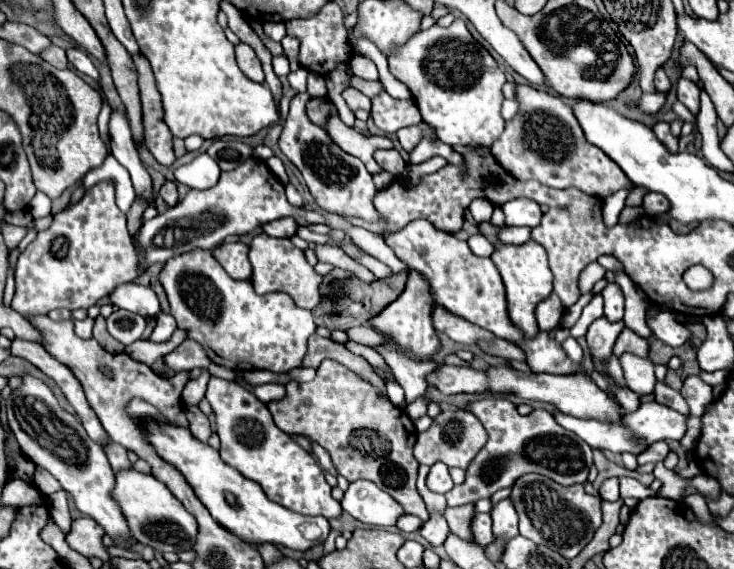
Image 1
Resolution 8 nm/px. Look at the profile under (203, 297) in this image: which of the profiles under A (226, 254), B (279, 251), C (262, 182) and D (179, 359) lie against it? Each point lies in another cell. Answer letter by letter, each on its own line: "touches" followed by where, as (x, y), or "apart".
A: touches (226, 270)
B: touches (281, 292)
C: touches (187, 252)
D: touches (202, 347)

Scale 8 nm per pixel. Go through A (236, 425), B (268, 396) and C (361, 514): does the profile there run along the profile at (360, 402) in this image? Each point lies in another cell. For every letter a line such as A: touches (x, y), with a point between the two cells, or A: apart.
A: touches (274, 421)
B: touches (281, 399)
C: touches (383, 490)

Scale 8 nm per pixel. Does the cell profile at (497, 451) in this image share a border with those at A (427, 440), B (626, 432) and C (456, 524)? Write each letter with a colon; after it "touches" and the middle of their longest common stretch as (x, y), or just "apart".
A: touches (485, 432)
B: touches (572, 433)
C: touches (461, 505)

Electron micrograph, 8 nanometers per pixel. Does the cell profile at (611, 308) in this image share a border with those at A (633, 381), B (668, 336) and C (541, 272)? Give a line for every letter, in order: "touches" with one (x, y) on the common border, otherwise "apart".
A: apart
B: apart
C: apart

